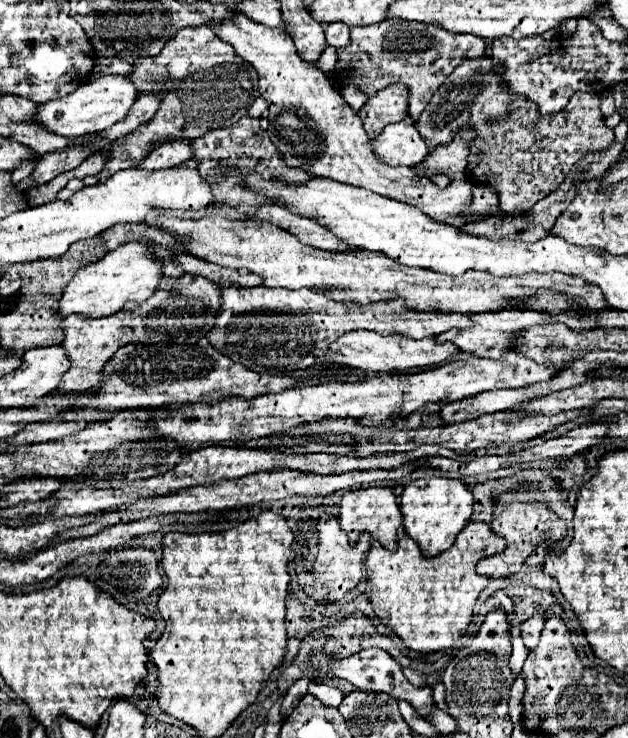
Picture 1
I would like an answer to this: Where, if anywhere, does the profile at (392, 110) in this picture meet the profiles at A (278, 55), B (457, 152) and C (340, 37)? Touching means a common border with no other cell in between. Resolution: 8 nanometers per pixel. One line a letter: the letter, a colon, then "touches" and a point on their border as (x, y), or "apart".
A: touches (363, 125)
B: apart
C: apart

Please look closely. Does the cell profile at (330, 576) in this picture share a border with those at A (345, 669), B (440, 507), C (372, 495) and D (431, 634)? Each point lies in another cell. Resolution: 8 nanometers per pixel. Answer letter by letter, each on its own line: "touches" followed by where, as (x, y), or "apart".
A: apart
B: apart
C: touches (348, 536)
D: touches (366, 560)

